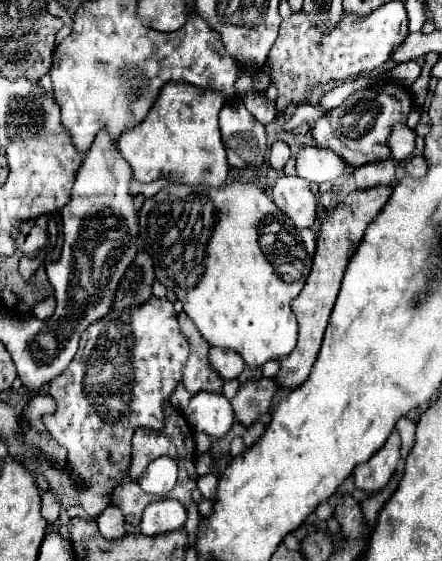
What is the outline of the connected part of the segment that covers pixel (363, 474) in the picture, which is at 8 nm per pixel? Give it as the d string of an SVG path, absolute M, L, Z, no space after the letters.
M393 430L391 436L387 438L385 446L371 460L367 460L365 464L361 464L353 470L355 488L369 492L369 494L379 492L389 482L389 478L393 476L393 472L397 468L397 462L401 458L399 446L401 446L399 434Z

